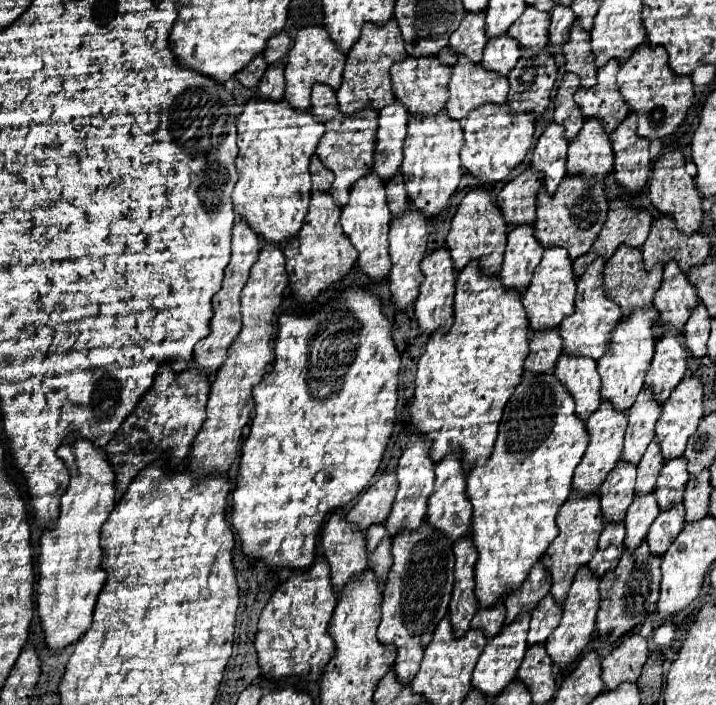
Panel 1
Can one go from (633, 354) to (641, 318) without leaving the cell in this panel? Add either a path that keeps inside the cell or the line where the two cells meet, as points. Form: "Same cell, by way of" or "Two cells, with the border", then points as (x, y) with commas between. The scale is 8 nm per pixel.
Same cell, by way of (633, 336)

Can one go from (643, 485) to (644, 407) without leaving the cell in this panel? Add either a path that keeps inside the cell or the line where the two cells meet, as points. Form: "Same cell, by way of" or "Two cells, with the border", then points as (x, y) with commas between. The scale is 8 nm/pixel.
Two cells, with the border (637, 464), (642, 460), (642, 457), (644, 456), (646, 449), (648, 449), (648, 447), (651, 445), (651, 442), (655, 440)

